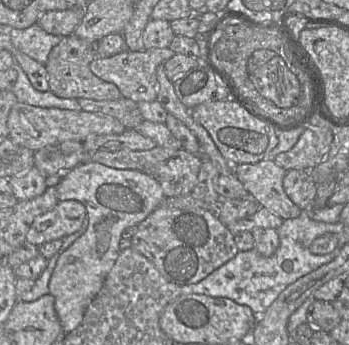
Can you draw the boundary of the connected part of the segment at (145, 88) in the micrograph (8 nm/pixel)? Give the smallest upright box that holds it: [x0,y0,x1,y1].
[89,48,175,102]

